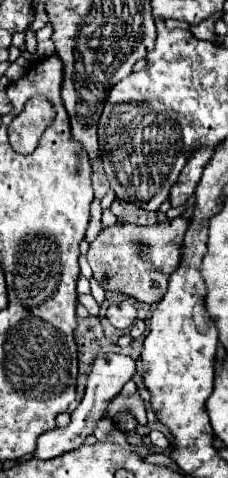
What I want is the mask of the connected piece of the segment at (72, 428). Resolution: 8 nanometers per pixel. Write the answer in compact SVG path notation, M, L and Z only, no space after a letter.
M106 353L106 355L100 355L94 365L92 365L92 373L88 375L88 385L86 385L86 393L84 393L84 399L82 403L72 411L72 421L68 427L64 429L52 429L52 431L46 431L38 437L38 447L34 451L34 457L38 459L52 459L52 457L58 457L62 453L68 453L68 451L74 451L78 449L86 437L90 437L96 429L96 423L104 417L108 417L108 407L110 407L110 401L122 391L122 387L132 379L132 375L136 373L136 365L130 357L126 355L116 355L116 353Z

